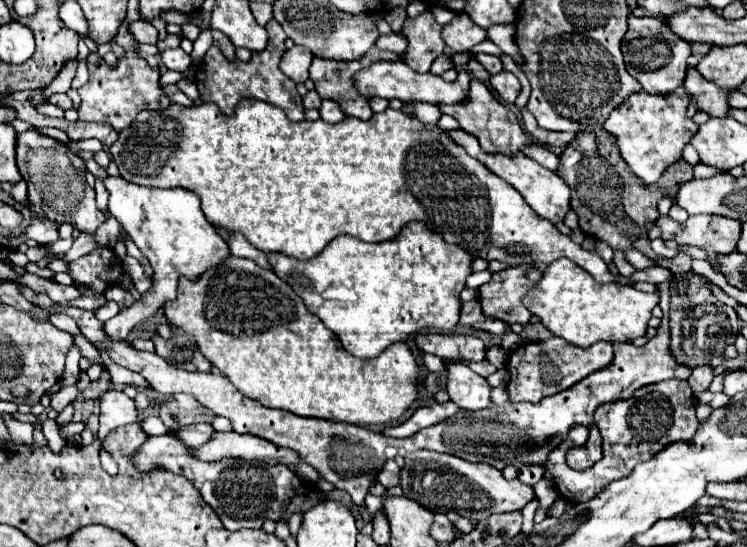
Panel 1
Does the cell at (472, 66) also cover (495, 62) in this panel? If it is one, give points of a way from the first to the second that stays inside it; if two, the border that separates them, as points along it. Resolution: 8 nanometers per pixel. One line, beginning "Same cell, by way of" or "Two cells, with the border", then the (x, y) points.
Two cells, with the border (476, 56), (478, 62), (481, 63), (483, 67), (485, 67), (485, 69), (490, 73), (490, 76)

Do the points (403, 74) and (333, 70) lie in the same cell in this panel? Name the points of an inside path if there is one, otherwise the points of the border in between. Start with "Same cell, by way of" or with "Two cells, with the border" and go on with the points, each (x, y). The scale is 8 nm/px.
Two cells, with the border (368, 100), (357, 93), (353, 85), (353, 75), (356, 75), (361, 69), (367, 68), (377, 61), (394, 61), (397, 57)

